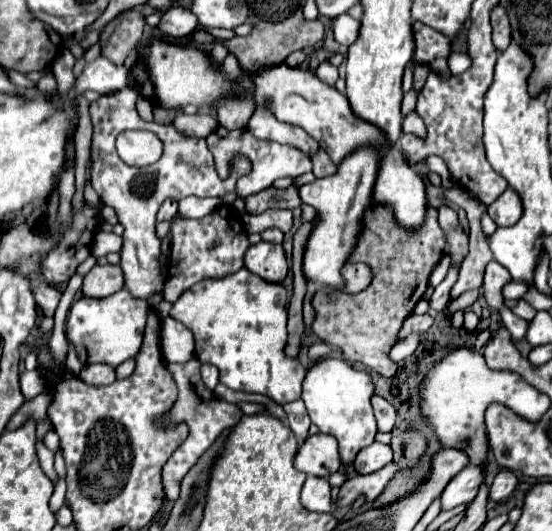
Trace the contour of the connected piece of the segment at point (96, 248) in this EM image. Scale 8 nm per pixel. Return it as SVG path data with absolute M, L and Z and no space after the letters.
M98 231L94 235L94 241L92 241L92 255L100 257L100 255L108 255L112 251L120 251L122 247L122 237L118 237L116 233L104 233L104 231Z

